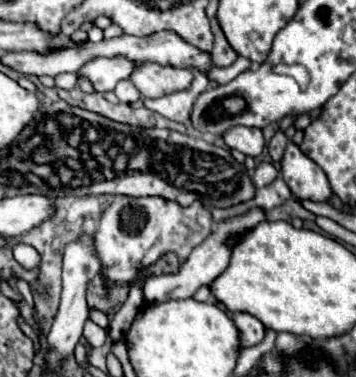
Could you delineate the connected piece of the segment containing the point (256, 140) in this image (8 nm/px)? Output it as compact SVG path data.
M235 126L227 130L227 136L223 136L225 144L229 148L235 148L243 152L245 156L259 156L265 148L265 138L259 128L245 128L245 126Z

